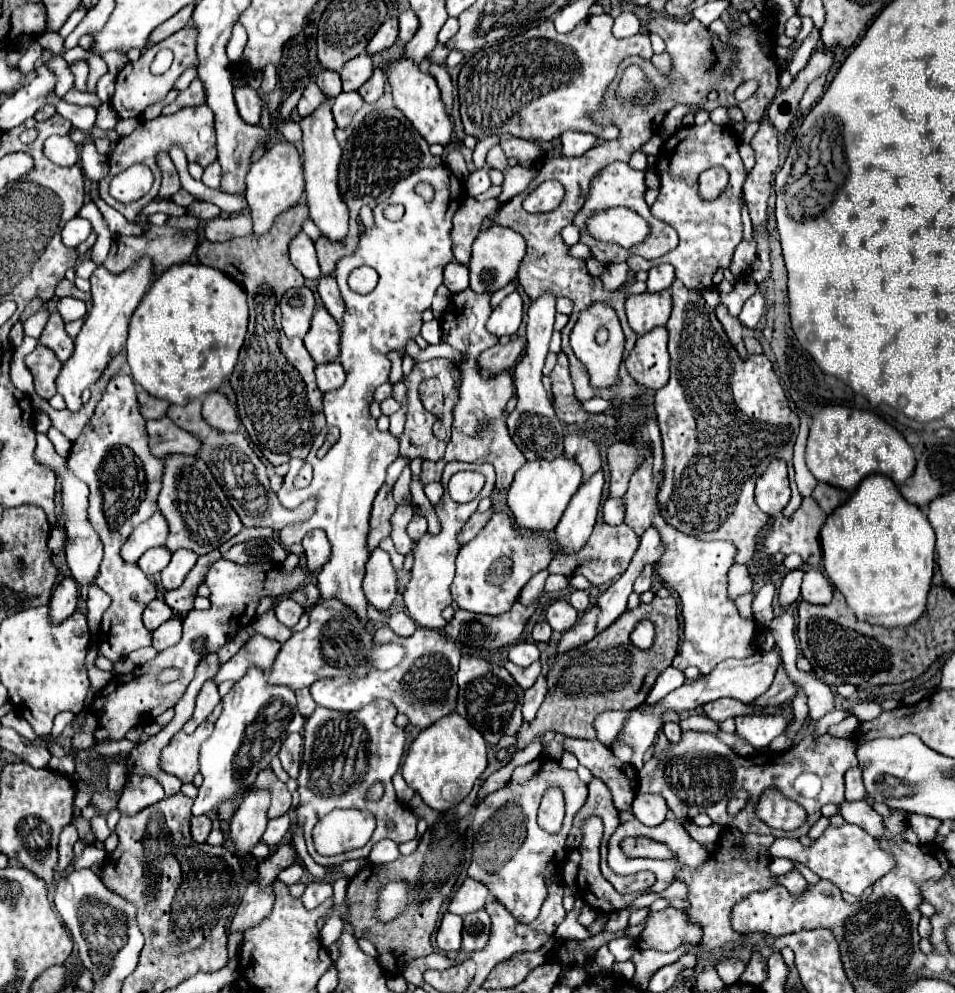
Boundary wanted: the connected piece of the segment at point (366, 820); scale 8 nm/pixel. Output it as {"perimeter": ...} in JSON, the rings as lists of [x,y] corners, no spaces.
{"perimeter":[[[338,809],[314,827],[314,845],[320,855],[336,855],[364,847],[374,831],[374,817],[368,811]]]}

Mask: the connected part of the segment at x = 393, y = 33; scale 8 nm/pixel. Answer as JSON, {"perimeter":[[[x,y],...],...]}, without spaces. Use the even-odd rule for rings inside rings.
{"perimeter":[[[386,19],[382,23],[382,27],[376,31],[376,35],[370,39],[368,43],[368,51],[370,53],[380,53],[386,51],[388,47],[392,47],[398,39],[398,19]]]}

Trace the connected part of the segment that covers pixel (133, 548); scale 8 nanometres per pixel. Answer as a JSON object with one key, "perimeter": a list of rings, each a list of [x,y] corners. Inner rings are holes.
{"perimeter":[[[156,511],[150,519],[140,523],[132,531],[132,535],[126,539],[120,555],[124,557],[124,561],[136,563],[144,551],[148,551],[152,547],[162,547],[166,543],[166,535],[168,535],[168,523],[166,523],[164,515],[160,511]]]}

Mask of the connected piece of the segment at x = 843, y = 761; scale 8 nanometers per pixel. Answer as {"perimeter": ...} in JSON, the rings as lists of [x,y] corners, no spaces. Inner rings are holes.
{"perimeter":[[[684,731],[680,741],[678,743],[668,743],[668,747],[652,757],[650,761],[644,763],[644,767],[640,769],[638,773],[638,793],[658,793],[666,799],[670,811],[678,817],[678,819],[690,819],[698,813],[706,813],[716,825],[720,827],[728,827],[728,825],[734,825],[738,827],[742,833],[758,833],[758,835],[774,835],[774,837],[802,837],[810,831],[810,827],[820,819],[820,807],[826,805],[826,803],[842,803],[844,799],[844,773],[850,769],[850,767],[858,767],[858,761],[856,761],[856,755],[854,755],[854,741],[848,739],[834,739],[830,735],[822,735],[818,739],[814,739],[812,735],[804,737],[800,743],[792,745],[788,751],[782,753],[756,753],[752,757],[740,757],[734,753],[734,749],[730,749],[726,743],[722,743],[716,735],[712,733],[706,733],[706,731]],[[740,789],[746,789],[752,793],[752,801],[736,815],[736,817],[730,817],[726,813],[726,803],[728,799],[740,791]],[[766,789],[778,789],[786,795],[786,799],[798,803],[800,807],[806,809],[808,813],[808,819],[806,823],[798,829],[798,831],[776,831],[772,827],[766,827],[766,823],[762,823],[762,819],[758,819],[756,811],[754,811],[754,805],[758,805],[758,799],[762,795],[762,791]]]}

